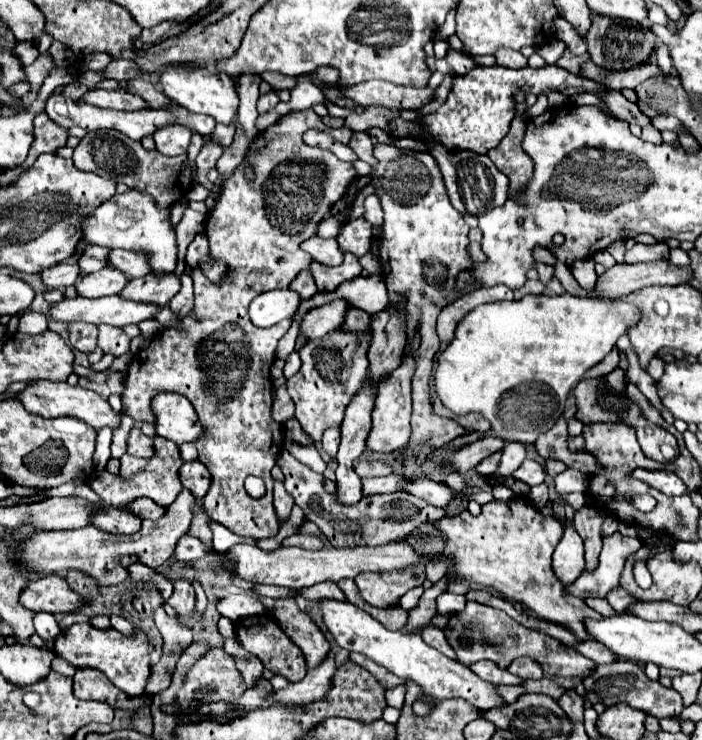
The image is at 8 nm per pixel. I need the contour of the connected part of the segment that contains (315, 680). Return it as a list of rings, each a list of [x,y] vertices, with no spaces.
[[[329,651],[327,657],[315,667],[309,669],[307,677],[299,683],[291,683],[283,689],[273,689],[271,703],[307,703],[319,701],[323,693],[327,693],[327,685],[331,685],[331,673],[335,673],[335,653]]]

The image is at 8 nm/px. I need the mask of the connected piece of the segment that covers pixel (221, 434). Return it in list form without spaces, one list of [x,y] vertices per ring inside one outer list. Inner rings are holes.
[[[303,109],[303,111],[287,113],[279,123],[267,127],[255,137],[251,151],[259,151],[259,155],[249,155],[247,161],[243,161],[243,165],[239,165],[235,173],[223,183],[217,205],[207,213],[207,219],[205,219],[205,235],[209,239],[209,257],[213,261],[227,265],[227,279],[215,285],[203,275],[201,269],[191,271],[191,279],[195,285],[195,311],[193,315],[181,319],[185,325],[185,331],[165,329],[153,339],[149,349],[137,353],[129,365],[125,391],[123,391],[123,411],[129,417],[133,417],[133,421],[155,423],[155,415],[151,411],[151,399],[159,391],[171,391],[171,393],[185,395],[193,403],[204,427],[203,435],[195,443],[199,461],[213,475],[213,483],[211,483],[209,493],[203,499],[203,507],[211,521],[225,525],[235,535],[253,537],[253,539],[275,537],[279,531],[279,519],[275,517],[275,509],[273,509],[273,479],[269,471],[275,465],[279,451],[283,449],[281,447],[283,427],[275,423],[271,417],[273,383],[271,383],[269,367],[275,359],[277,343],[291,327],[291,321],[281,321],[269,329],[255,327],[249,319],[249,303],[251,299],[255,299],[257,295],[265,291],[289,287],[295,275],[301,269],[311,265],[313,257],[307,255],[299,245],[307,237],[315,235],[317,225],[329,215],[331,207],[347,195],[349,185],[359,177],[353,163],[345,163],[337,159],[327,149],[305,145],[301,137],[307,129],[327,131],[345,145],[349,143],[351,133],[353,133],[349,127],[331,129],[323,125],[321,117],[315,115],[313,109]],[[247,165],[255,173],[255,179],[251,181],[245,179]],[[249,475],[261,477],[265,481],[267,493],[263,499],[251,499],[247,491],[243,489],[243,481]]]

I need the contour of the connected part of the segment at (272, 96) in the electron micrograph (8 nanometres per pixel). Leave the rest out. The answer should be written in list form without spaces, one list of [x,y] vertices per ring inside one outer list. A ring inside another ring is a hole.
[[[271,89],[267,95],[261,95],[261,97],[259,97],[259,101],[257,101],[257,111],[263,115],[263,113],[271,111],[277,103],[279,103],[279,97],[277,97],[277,93]]]

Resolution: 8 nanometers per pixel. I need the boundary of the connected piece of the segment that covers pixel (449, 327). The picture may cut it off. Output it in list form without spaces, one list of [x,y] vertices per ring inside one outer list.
[[[495,285],[489,289],[483,287],[473,293],[467,293],[459,301],[447,305],[447,309],[443,309],[443,313],[439,315],[439,321],[437,321],[437,333],[439,333],[443,347],[447,347],[451,343],[457,325],[469,311],[473,311],[475,307],[479,307],[483,303],[493,303],[493,301],[503,301],[503,299],[513,299],[513,291],[507,289],[505,285]]]

